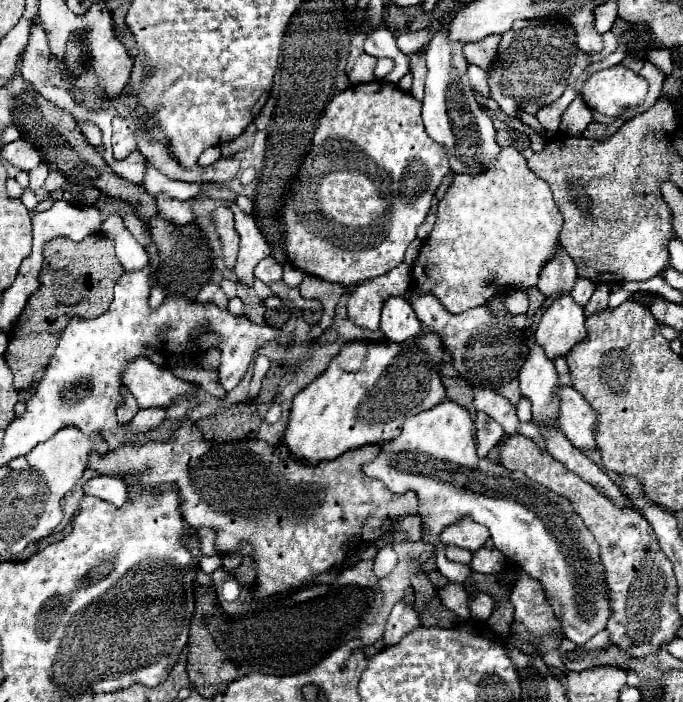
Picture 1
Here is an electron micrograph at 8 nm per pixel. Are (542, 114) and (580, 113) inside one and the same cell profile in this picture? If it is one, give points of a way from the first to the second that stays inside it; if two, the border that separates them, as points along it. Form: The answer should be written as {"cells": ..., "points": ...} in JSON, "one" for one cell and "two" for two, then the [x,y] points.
{"cells":"two","points":[[558,132],[561,117],[564,113],[564,110],[568,108],[568,106],[577,97]]}

